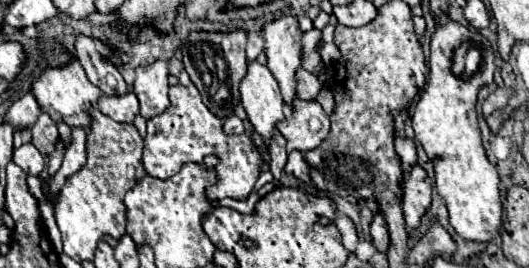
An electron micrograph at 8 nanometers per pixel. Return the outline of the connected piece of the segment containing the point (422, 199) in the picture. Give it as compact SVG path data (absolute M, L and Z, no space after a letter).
M414 164L410 176L404 182L404 196L402 196L404 220L410 228L418 228L420 218L430 208L430 196L432 186L428 182L428 174L420 164Z

